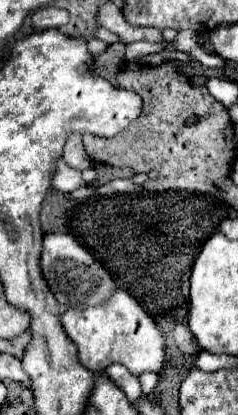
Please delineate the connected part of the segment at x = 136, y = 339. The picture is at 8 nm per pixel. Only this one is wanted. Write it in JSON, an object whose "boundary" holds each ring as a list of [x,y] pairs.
{"boundary":[[[117,290],[105,304],[75,310],[69,308],[61,316],[63,330],[79,348],[81,364],[91,372],[101,372],[109,364],[123,364],[135,376],[143,372],[159,372],[165,362],[165,340],[155,322],[125,290]]]}

